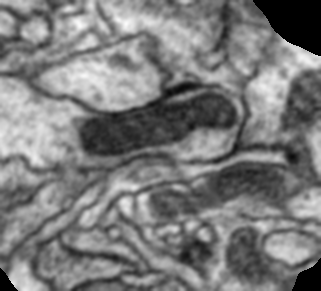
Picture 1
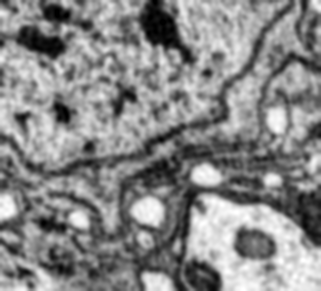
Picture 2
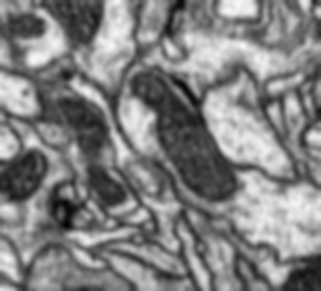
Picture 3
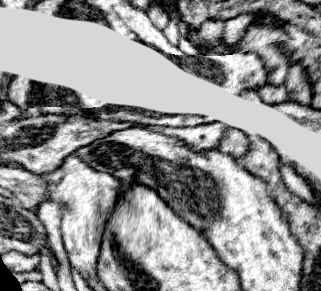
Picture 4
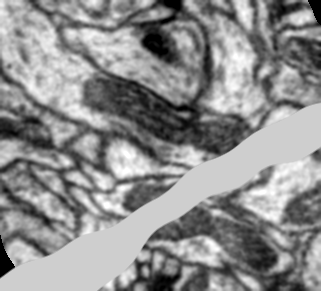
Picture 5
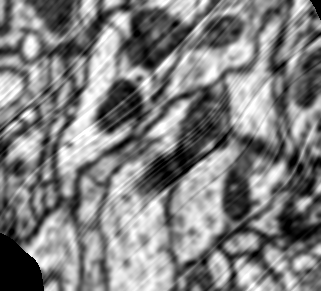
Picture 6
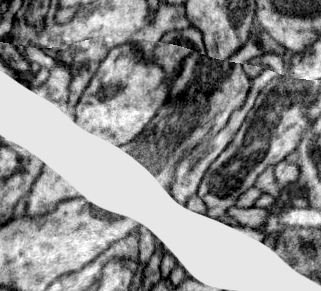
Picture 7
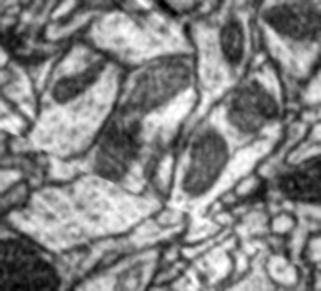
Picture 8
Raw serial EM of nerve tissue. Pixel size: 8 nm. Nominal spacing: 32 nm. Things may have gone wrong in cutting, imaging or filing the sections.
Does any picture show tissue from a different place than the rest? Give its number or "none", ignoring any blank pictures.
2

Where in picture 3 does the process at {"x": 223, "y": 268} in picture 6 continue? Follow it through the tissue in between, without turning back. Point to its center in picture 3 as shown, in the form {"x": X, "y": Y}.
{"x": 317, "y": 136}

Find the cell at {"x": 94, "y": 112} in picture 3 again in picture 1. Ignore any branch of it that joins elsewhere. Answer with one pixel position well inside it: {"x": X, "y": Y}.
{"x": 222, "y": 198}

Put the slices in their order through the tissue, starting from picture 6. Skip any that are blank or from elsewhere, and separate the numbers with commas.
6, 8, 4, 5, 7, 1, 3

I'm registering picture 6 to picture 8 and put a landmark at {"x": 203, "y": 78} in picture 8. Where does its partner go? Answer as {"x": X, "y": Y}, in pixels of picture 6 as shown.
{"x": 199, "y": 83}

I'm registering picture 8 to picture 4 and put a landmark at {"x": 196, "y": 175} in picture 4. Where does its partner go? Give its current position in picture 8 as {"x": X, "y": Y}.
{"x": 124, "y": 162}

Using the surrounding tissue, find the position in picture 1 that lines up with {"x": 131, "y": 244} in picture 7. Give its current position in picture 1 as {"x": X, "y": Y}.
{"x": 78, "y": 184}

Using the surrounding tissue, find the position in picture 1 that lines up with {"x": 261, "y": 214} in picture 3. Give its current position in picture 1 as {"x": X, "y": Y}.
{"x": 41, "y": 132}

